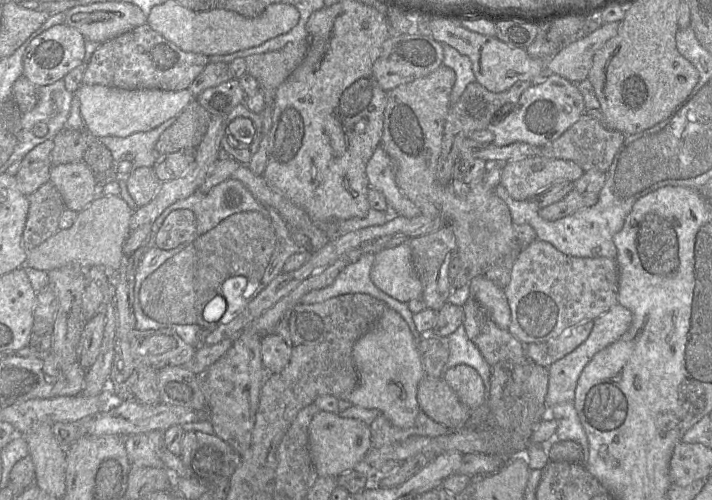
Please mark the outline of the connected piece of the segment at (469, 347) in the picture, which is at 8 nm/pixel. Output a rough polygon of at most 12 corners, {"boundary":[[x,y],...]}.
{"boundary":[[463,324],[447,337],[444,372],[460,364],[474,368],[488,400],[491,366],[470,341]]}

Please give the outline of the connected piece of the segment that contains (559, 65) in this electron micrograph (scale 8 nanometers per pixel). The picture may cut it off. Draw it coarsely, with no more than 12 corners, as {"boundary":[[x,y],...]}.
{"boundary":[[604,23],[547,61],[546,74],[586,80],[594,54],[617,35]]}

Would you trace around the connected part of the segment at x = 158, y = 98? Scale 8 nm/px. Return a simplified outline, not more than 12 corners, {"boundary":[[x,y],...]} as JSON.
{"boundary":[[82,84],[75,94],[97,138],[150,131],[194,100],[180,91]]}

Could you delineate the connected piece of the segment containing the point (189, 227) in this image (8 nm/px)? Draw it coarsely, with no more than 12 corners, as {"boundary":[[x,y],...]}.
{"boundary":[[172,211],[155,236],[155,247],[172,250],[196,231],[195,214]]}

